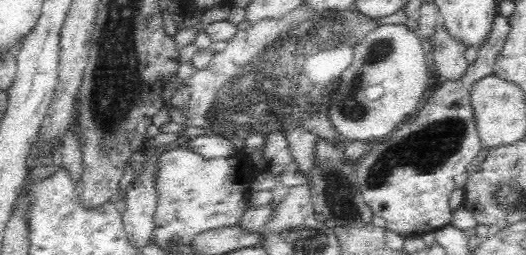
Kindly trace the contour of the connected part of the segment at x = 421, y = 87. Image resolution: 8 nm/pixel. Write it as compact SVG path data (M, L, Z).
M382 24L367 34L363 41L353 47L353 63L341 74L337 91L329 107L329 119L338 133L352 141L367 143L369 147L381 144L391 136L415 109L427 98L429 67L418 32L403 24Z

